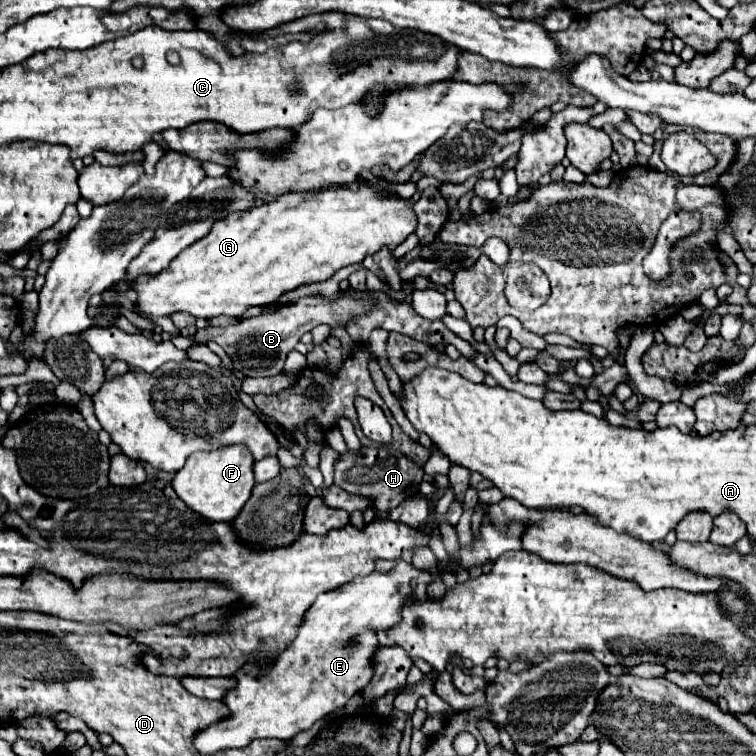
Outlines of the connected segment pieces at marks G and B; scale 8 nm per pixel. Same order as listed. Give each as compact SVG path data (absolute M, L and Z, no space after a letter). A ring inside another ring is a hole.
M361 182L357 192L351 190L325 190L303 196L301 192L289 192L269 204L257 204L251 212L231 214L213 224L213 230L183 250L169 268L155 276L139 276L135 280L137 314L139 316L173 316L175 312L187 312L195 318L211 320L219 314L243 316L251 306L263 306L275 302L283 292L303 284L323 282L331 278L339 268L363 262L365 254L375 254L379 248L399 246L415 230L413 206L403 198L385 200L379 190L373 190L367 182Z
M341 294L335 300L325 300L321 296L305 296L297 302L283 304L275 310L265 310L259 316L243 318L241 322L227 328L207 326L203 330L197 330L195 338L177 336L173 338L173 344L181 350L187 350L193 344L193 340L203 344L213 340L231 356L235 368L245 376L275 376L275 374L281 374L287 354L295 348L295 344L301 340L305 332L311 332L319 324L327 324L331 328L345 328L349 322L353 322L353 318L357 318L359 314L367 314L373 308L375 308L375 302L357 298L351 294Z

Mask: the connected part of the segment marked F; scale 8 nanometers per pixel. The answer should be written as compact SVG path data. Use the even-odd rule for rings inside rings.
M241 444L219 448L215 452L195 452L175 474L171 486L193 512L213 522L231 522L251 498L251 488L255 486L253 456Z

